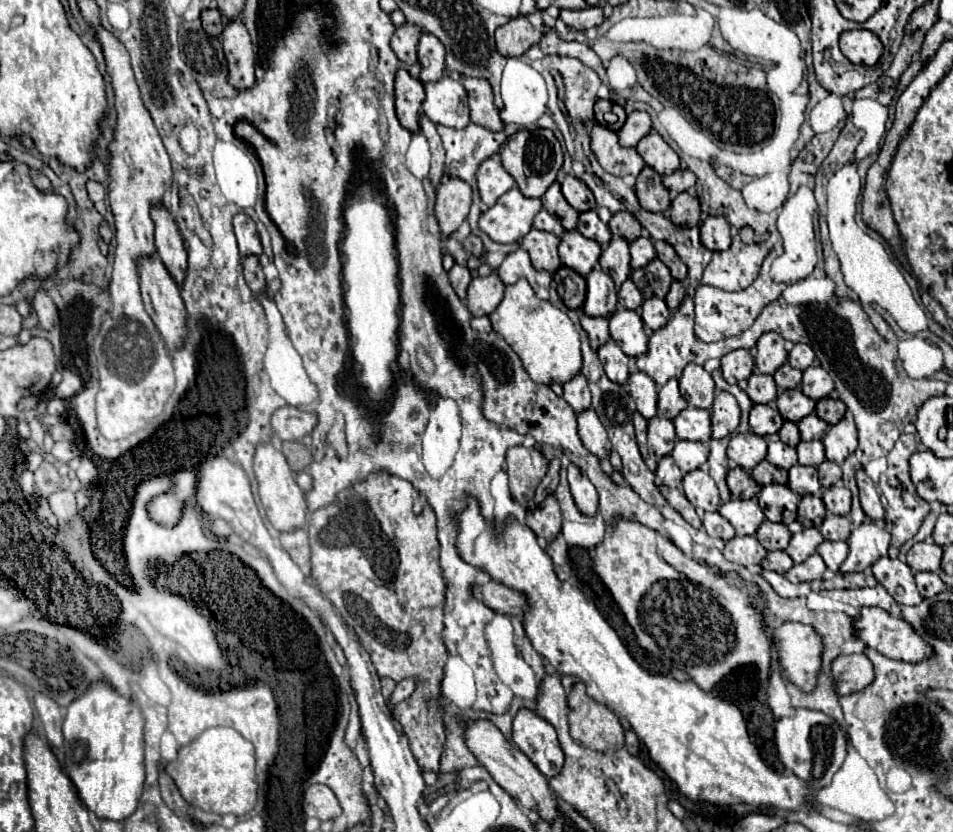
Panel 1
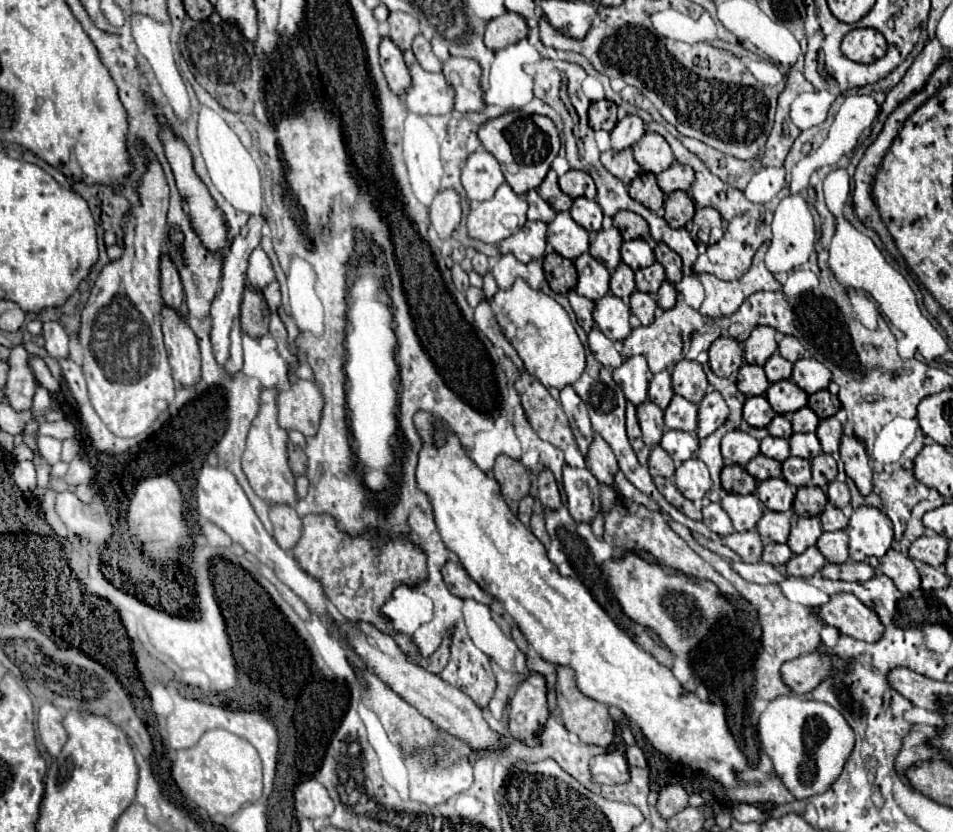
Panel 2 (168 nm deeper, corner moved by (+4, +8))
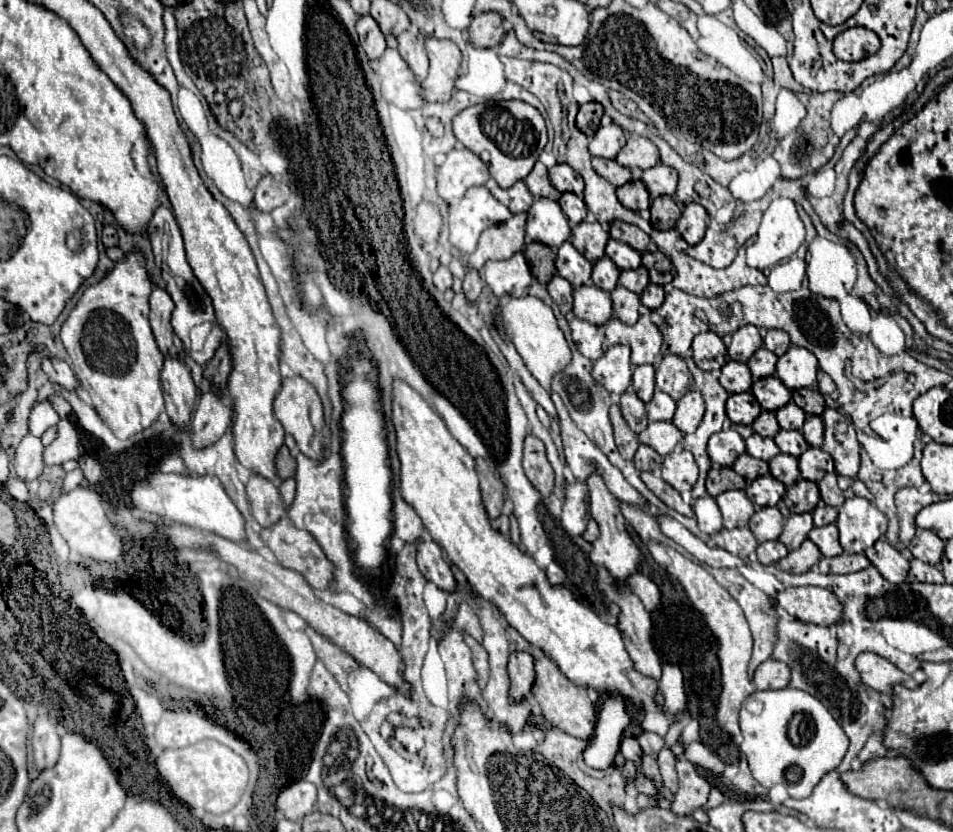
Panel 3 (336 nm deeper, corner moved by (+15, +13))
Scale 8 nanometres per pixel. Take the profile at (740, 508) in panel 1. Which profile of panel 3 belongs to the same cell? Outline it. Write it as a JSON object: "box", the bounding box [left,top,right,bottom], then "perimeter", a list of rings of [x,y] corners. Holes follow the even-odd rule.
{"box":[715,489,755,529],"perimeter":[[[731,489],[731,491],[723,491],[721,495],[715,497],[721,515],[723,515],[723,525],[727,529],[735,529],[735,527],[747,527],[749,517],[755,513],[755,505],[747,499],[745,491],[741,489]]]}

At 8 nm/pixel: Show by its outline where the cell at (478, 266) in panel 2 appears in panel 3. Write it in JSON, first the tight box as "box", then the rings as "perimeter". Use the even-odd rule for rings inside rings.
{"box":[463,269,483,301],"perimeter":[[[467,269],[465,279],[463,279],[463,291],[465,291],[467,301],[475,301],[475,299],[479,297],[481,289],[483,289],[483,285],[481,285],[481,275],[479,275],[479,271]]]}

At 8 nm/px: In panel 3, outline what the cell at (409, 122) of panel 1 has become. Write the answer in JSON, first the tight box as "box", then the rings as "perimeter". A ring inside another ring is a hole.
{"box":[357,15,387,61],"perimeter":[[[365,15],[359,19],[357,23],[357,33],[359,33],[359,39],[361,39],[361,45],[367,53],[367,57],[371,61],[377,61],[381,59],[381,55],[385,53],[387,49],[387,43],[385,43],[385,35],[381,33],[379,25],[373,21],[371,15]]]}

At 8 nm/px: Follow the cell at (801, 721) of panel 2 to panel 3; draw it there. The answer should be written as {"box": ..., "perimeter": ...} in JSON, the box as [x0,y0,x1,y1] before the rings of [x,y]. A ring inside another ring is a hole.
{"box":[739,689,849,799],"perimeter":[[[799,689],[755,691],[743,701],[739,713],[743,731],[741,751],[747,755],[753,777],[767,789],[783,783],[793,799],[807,797],[815,785],[843,761],[849,739],[827,707]]]}

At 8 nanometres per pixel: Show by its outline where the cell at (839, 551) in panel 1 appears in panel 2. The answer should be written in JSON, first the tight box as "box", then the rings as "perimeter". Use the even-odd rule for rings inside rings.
{"box":[816,530,848,564],"perimeter":[[[846,530],[822,532],[816,546],[826,556],[828,562],[842,564],[848,560],[848,534],[846,534]]]}

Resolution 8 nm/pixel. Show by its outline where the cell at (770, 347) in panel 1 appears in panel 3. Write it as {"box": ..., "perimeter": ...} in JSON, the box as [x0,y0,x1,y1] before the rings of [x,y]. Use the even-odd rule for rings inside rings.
{"box":[729,325,763,363],"perimeter":[[[745,325],[739,327],[733,333],[733,341],[729,345],[729,357],[733,361],[741,361],[747,363],[749,357],[763,345],[763,339],[759,335],[759,329],[755,325]]]}

